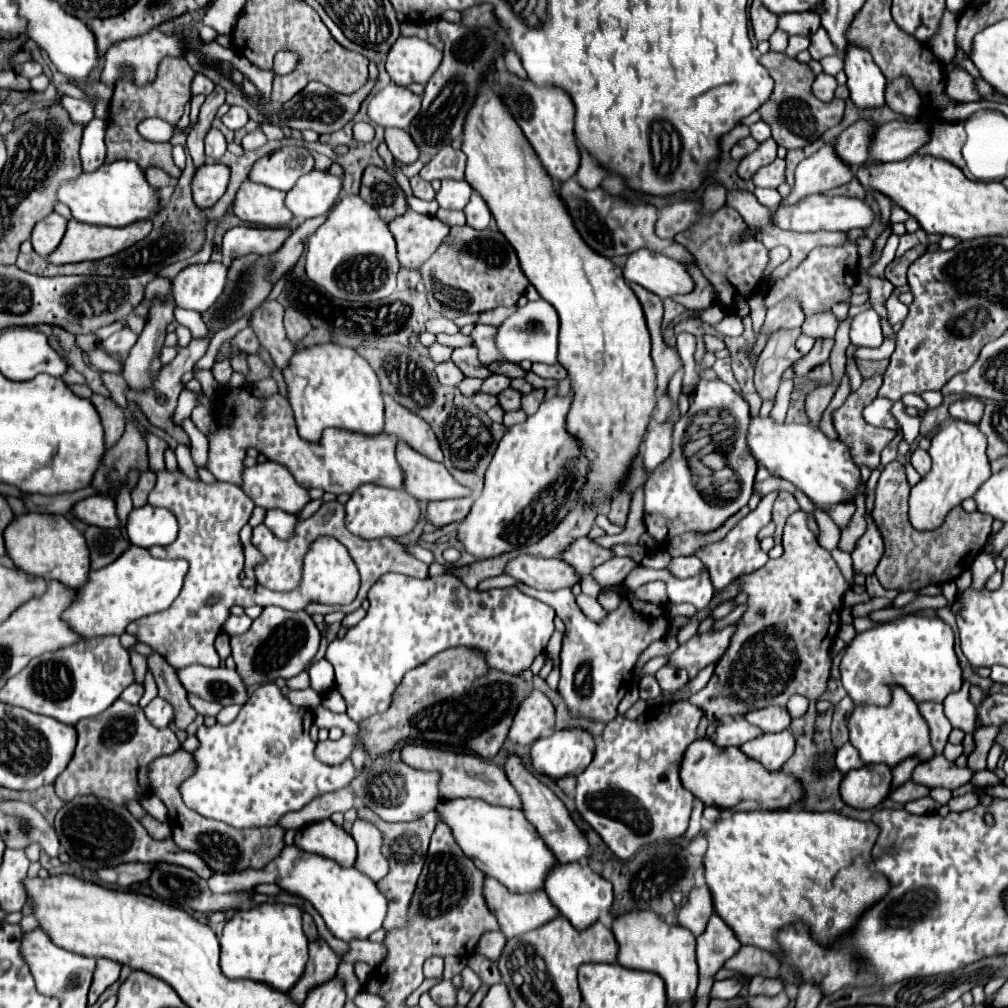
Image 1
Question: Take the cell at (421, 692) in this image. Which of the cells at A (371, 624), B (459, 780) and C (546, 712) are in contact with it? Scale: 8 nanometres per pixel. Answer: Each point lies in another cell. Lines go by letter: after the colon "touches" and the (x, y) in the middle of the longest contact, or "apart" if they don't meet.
A: touches (430, 659)
B: touches (447, 749)
C: touches (515, 712)

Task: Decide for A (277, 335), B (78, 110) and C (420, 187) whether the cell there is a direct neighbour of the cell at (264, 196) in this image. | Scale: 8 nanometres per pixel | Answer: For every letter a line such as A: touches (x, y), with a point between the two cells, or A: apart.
A: apart
B: apart
C: apart

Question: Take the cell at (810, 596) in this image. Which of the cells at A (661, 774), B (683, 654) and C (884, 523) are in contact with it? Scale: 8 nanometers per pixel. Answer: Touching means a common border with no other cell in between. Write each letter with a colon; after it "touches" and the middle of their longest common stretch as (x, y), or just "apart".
A: touches (697, 706)
B: touches (728, 643)
C: apart

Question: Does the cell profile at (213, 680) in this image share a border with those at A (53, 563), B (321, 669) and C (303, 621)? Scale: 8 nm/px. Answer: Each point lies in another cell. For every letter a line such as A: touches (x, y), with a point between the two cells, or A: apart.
A: apart
B: apart
C: touches (242, 679)

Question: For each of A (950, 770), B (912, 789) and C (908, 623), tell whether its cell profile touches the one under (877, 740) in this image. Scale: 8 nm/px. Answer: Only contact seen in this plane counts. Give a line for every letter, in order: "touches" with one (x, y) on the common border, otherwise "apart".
A: touches (927, 760)
B: apart
C: touches (891, 697)

